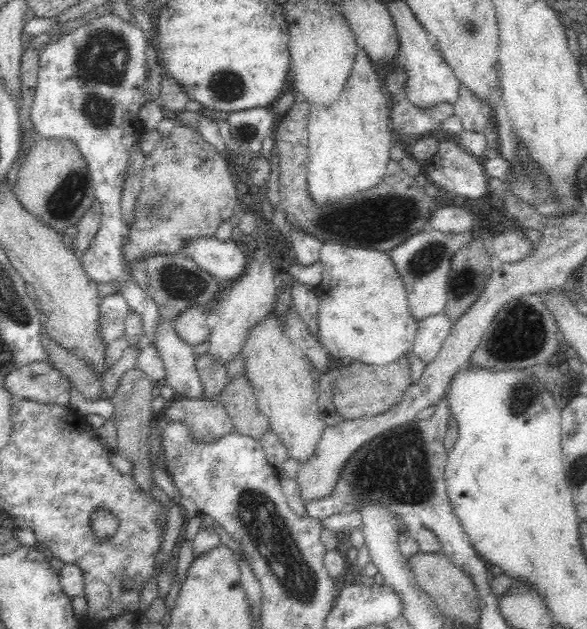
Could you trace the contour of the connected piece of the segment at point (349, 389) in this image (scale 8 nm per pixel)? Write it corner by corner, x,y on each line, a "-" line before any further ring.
406,355
383,366
368,365
359,361
352,361
350,365
341,367
340,372
341,376
337,383
332,386
332,405
345,419
377,416
379,413
384,413
385,410
389,410
398,404
405,389
413,383
411,381
409,361
407,361

